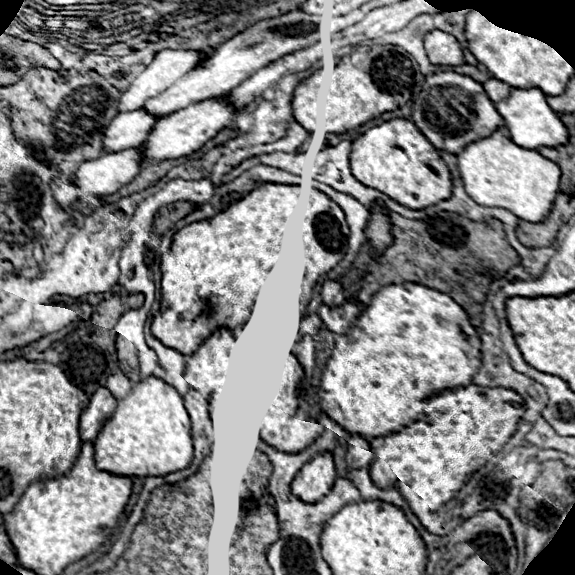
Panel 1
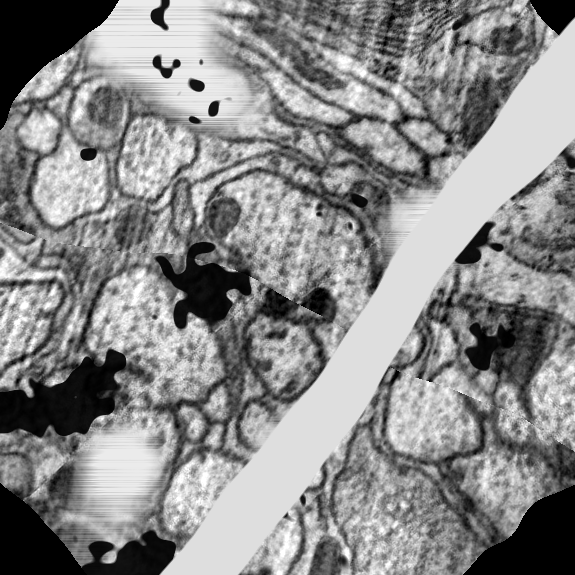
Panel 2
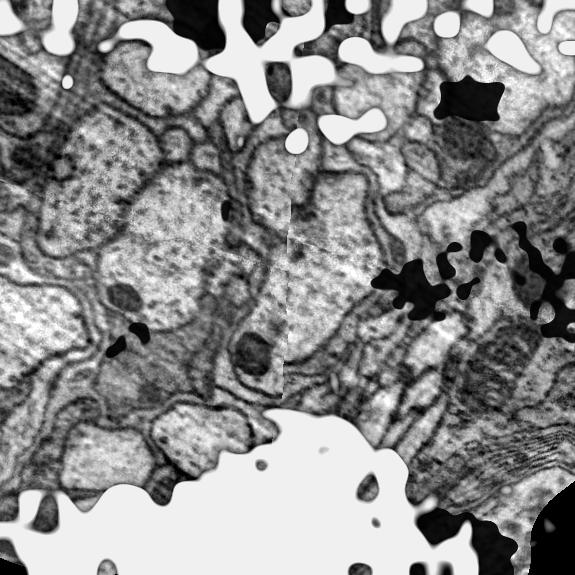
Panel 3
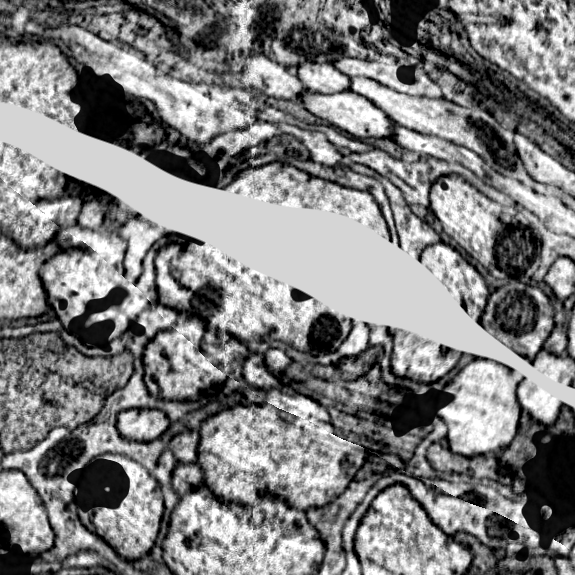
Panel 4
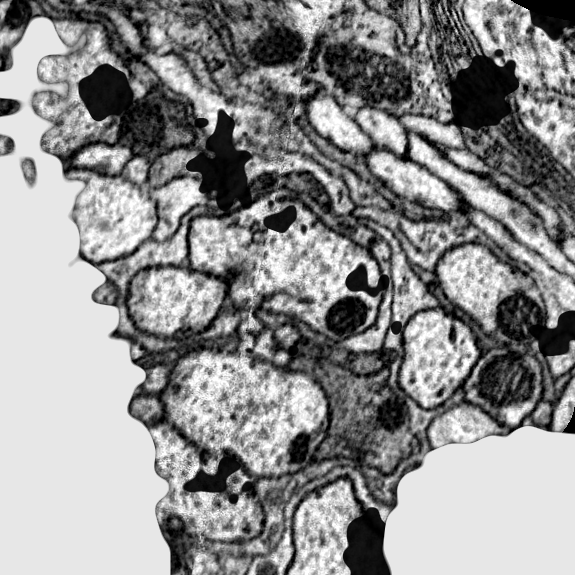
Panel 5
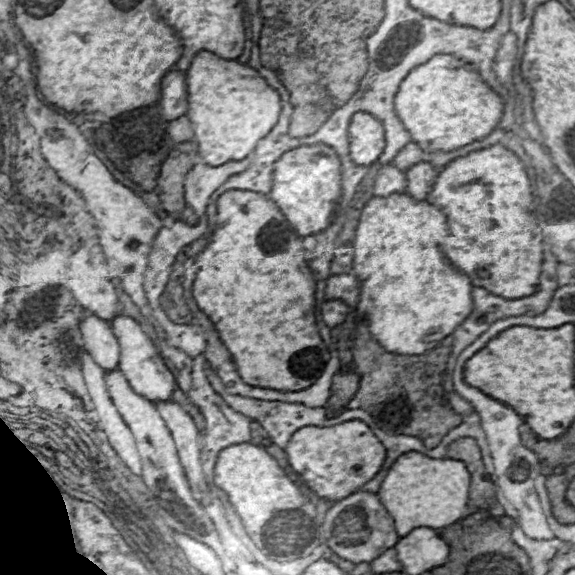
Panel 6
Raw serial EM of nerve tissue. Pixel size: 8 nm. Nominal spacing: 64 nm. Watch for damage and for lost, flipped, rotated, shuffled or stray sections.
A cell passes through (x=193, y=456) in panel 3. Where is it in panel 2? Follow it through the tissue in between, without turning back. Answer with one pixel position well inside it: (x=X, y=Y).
(x=151, y=152)

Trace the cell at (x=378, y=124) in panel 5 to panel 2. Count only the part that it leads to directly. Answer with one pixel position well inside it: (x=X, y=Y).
(x=424, y=134)

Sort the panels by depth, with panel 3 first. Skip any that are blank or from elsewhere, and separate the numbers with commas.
3, 5, 1, 4, 6, 2

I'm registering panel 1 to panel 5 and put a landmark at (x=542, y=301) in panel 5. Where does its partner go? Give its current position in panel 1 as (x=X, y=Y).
(x=385, y=49)

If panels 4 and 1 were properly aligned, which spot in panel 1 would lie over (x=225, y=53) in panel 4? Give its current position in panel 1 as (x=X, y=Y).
(x=49, y=199)

